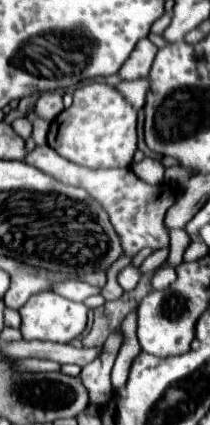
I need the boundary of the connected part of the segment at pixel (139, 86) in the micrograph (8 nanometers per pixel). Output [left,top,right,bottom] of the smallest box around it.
[116,79,148,111]

